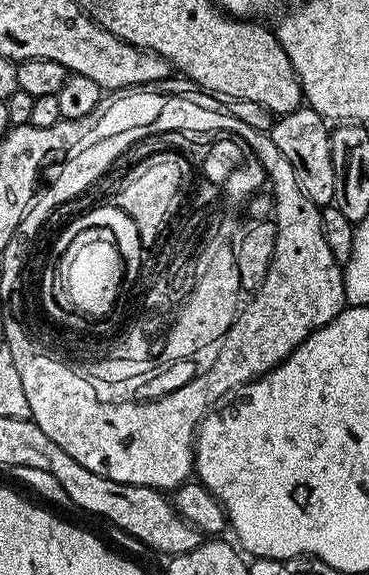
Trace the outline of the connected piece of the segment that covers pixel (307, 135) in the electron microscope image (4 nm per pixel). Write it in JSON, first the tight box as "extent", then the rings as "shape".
{"extent":[268,105,336,205],"shape":[[[305,105],[287,115],[277,116],[268,132],[276,149],[280,149],[280,153],[284,153],[284,158],[288,160],[288,165],[292,165],[292,173],[296,173],[296,181],[300,181],[300,189],[304,189],[307,197],[319,205],[333,204],[336,189],[330,133],[327,120]]]}

